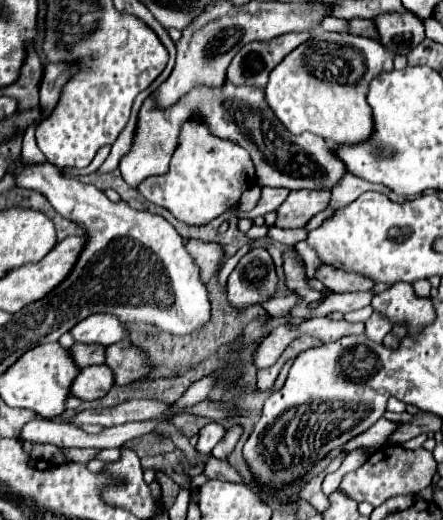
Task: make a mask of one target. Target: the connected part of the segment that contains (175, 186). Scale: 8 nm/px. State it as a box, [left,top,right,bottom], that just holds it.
[137,119,255,225]

